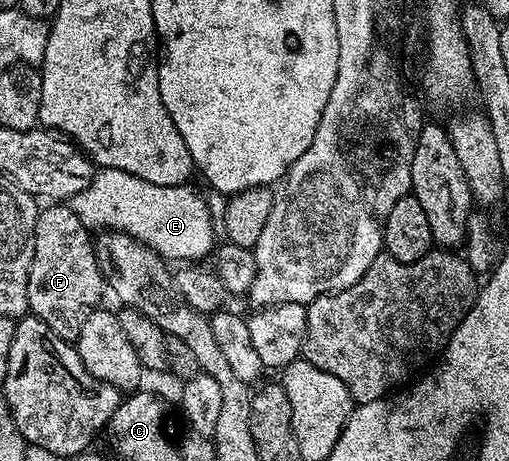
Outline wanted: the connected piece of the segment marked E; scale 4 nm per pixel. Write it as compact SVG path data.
M103 168L92 178L90 185L70 200L73 213L92 231L120 231L142 241L159 253L166 261L192 263L213 252L214 225L207 203L191 188L189 184L182 186L154 185L140 177L134 177L124 170Z

